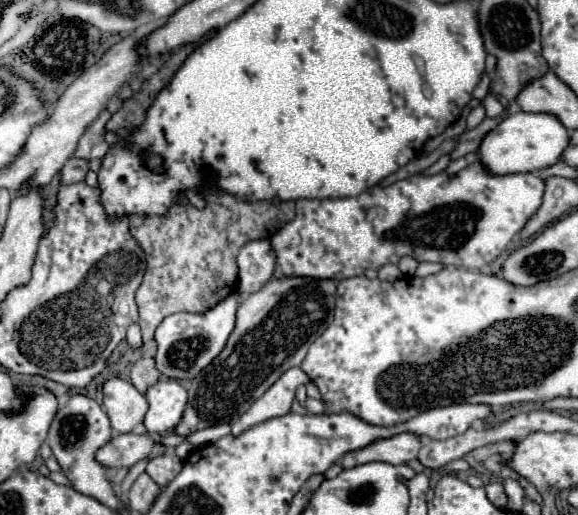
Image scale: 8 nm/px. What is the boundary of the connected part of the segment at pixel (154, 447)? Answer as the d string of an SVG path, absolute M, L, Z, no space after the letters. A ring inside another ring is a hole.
M119 434L97 452L97 460L107 468L131 468L139 460L155 458L167 452L167 446L155 442L151 436Z

